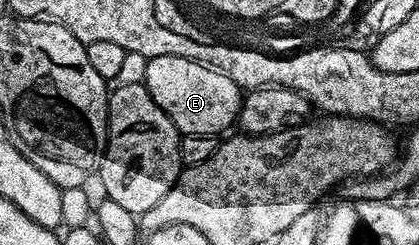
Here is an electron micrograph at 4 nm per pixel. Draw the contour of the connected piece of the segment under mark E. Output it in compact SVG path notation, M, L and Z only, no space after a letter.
M159 55L144 62L143 83L164 113L169 116L178 134L208 133L221 135L229 124L238 120L243 90L231 83L227 75L203 63L179 55Z

